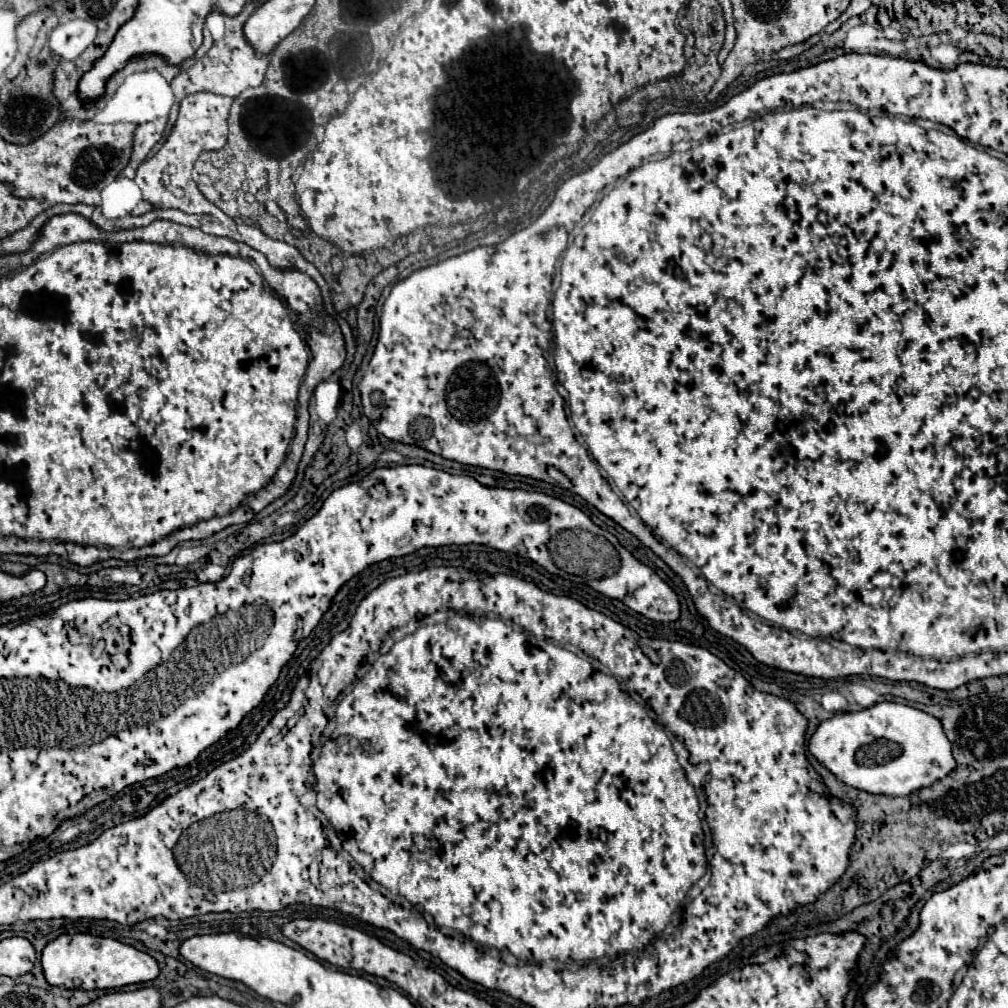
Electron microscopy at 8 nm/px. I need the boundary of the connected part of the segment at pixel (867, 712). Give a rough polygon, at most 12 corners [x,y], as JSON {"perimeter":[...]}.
{"perimeter":[[899,702],[823,720],[843,784],[907,796],[955,766],[941,722]]}

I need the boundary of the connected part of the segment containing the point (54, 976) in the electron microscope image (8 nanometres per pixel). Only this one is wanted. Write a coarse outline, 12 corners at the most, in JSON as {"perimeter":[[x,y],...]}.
{"perimeter":[[61,934],[41,954],[51,986],[151,982],[157,960],[93,934]]}

